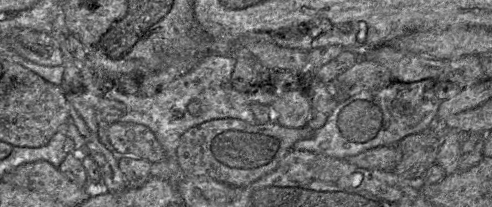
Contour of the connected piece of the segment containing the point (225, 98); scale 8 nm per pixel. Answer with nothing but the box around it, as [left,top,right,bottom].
[98,54,258,188]

